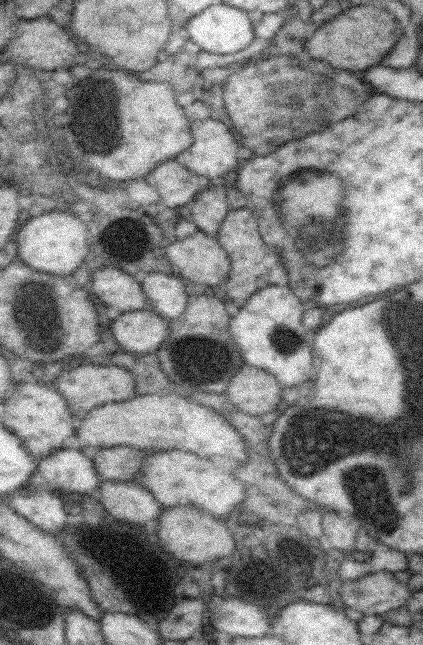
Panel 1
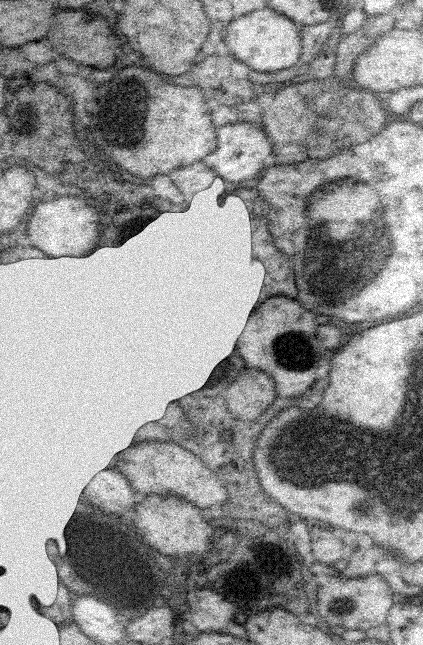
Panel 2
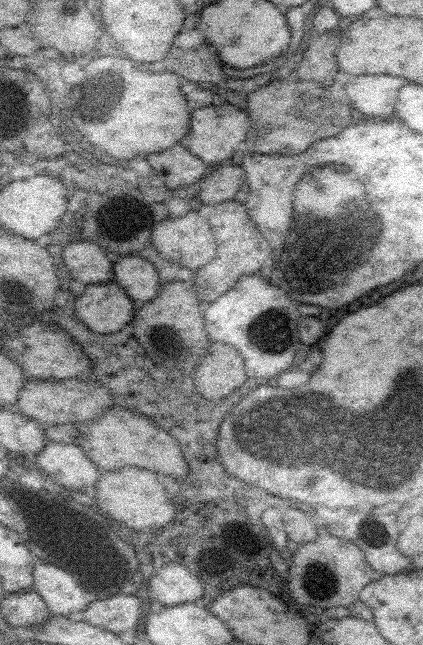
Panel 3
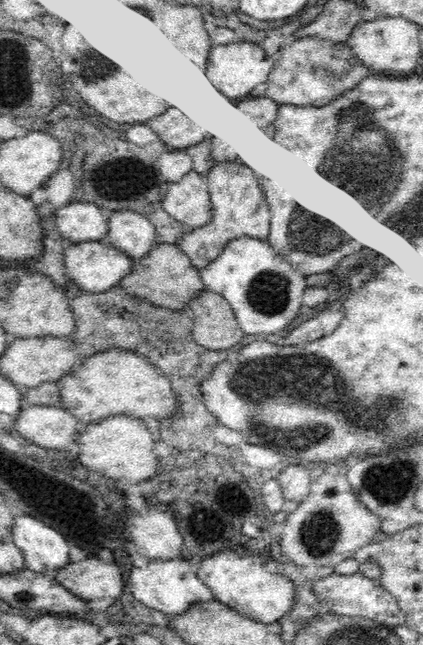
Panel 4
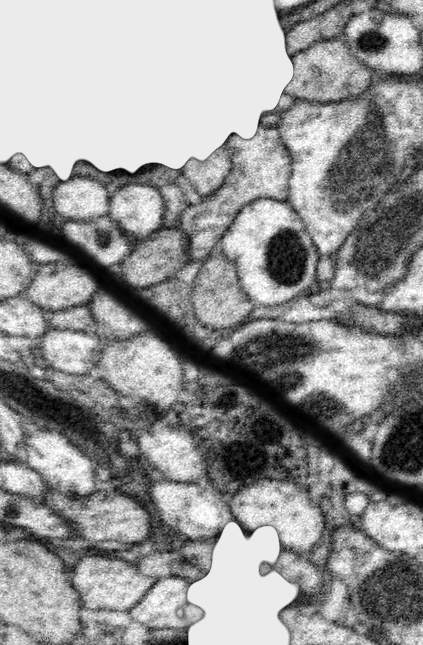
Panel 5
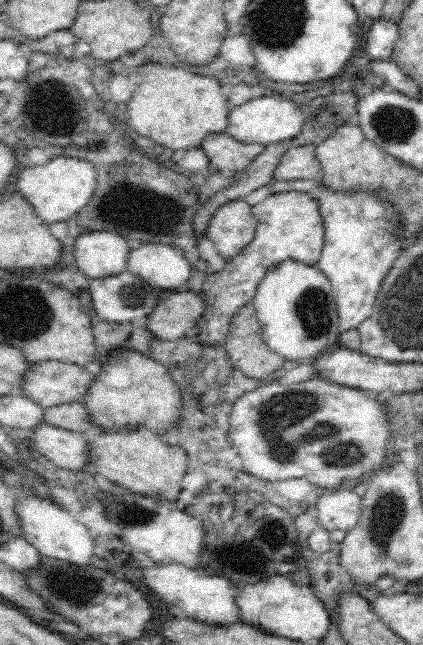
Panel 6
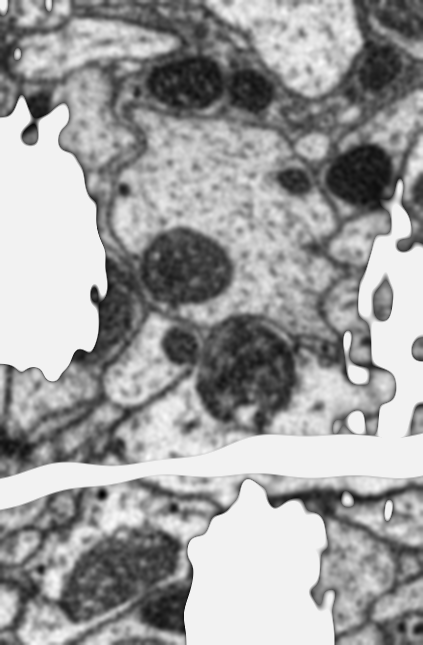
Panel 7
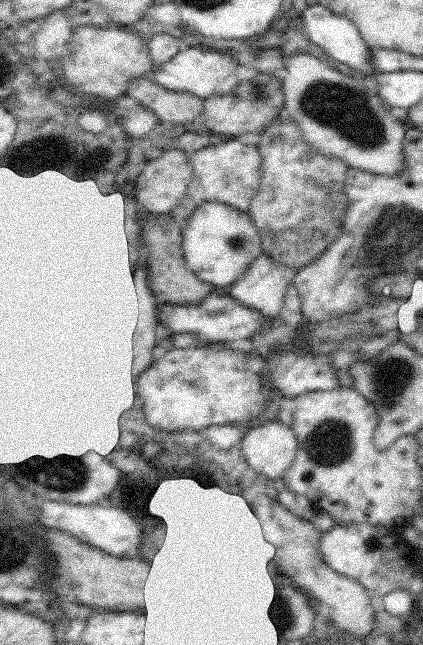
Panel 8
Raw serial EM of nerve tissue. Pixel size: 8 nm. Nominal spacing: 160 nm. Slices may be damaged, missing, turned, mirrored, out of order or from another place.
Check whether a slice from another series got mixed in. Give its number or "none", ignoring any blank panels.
7

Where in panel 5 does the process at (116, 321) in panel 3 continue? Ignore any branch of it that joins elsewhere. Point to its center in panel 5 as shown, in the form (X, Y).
(97, 246)

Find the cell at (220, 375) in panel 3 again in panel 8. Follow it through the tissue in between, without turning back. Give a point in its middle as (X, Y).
(169, 274)

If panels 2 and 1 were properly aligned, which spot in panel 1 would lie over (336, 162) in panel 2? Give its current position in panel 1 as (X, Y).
(308, 143)

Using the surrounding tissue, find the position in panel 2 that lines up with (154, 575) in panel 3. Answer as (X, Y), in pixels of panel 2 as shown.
(174, 586)

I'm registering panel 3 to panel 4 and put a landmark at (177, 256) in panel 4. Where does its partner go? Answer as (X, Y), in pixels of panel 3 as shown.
(171, 294)

